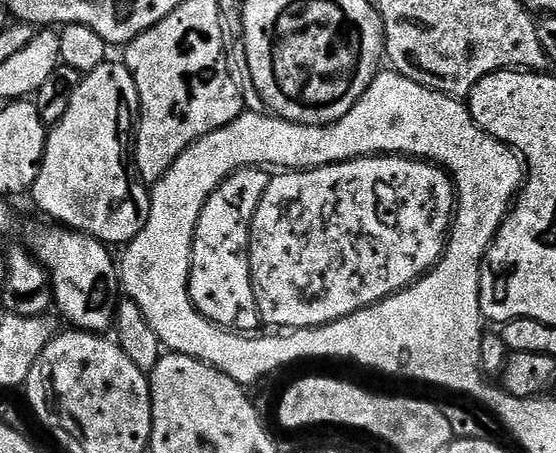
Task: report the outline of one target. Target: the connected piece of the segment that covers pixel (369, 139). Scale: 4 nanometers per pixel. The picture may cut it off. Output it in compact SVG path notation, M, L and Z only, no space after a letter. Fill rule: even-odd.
M400 74L399 76L395 76L394 78L388 78L387 80L381 80L380 82L376 83L373 85L371 88L371 94L368 96L359 96L359 100L357 101L357 105L355 109L351 112L351 116L347 120L339 120L337 122L337 130L332 130L331 127L327 128L311 128L311 129L305 129L305 128L298 128L297 130L281 130L281 122L269 122L269 118L264 118L264 116L261 115L259 112L253 112L253 114L249 114L249 112L242 112L242 114L239 115L238 118L235 120L231 120L231 124L227 124L223 128L219 128L215 132L211 132L207 136L203 136L202 138L199 139L194 146L188 146L188 148L182 152L182 154L177 157L175 160L175 164L171 164L171 168L167 171L167 173L162 176L161 179L159 179L157 182L152 183L151 186L151 193L149 196L149 215L147 216L147 220L145 221L145 226L143 229L141 229L136 236L134 236L130 242L127 243L127 245L124 247L125 250L125 255L122 256L122 258L119 258L119 282L120 285L123 287L124 293L132 299L132 301L135 304L139 304L139 308L143 312L143 316L147 316L147 324L151 324L151 328L155 328L155 332L159 336L159 340L161 341L162 347L166 351L175 353L175 354L186 354L187 356L191 356L195 360L199 360L200 362L206 362L208 366L213 366L215 369L217 369L219 372L223 372L227 376L231 376L231 380L235 380L236 382L240 382L242 386L249 388L252 387L251 384L252 382L257 382L260 380L260 378L265 378L268 376L268 374L273 374L276 372L276 370L281 370L284 368L284 366L289 366L292 364L292 362L301 362L304 360L304 358L350 358L351 361L353 362L362 362L363 365L365 366L370 366L371 369L373 370L382 370L383 373L385 374L402 374L403 377L405 378L418 378L419 381L421 382L430 382L431 385L433 386L446 386L447 389L449 390L459 390L459 392L466 392L469 388L475 388L475 374L479 370L479 343L483 337L483 329L481 330L481 322L483 323L483 315L481 313L481 280L483 277L483 263L486 261L488 252L489 252L489 246L493 242L493 237L497 235L499 232L499 228L503 224L503 220L509 215L509 211L523 185L523 162L522 159L519 157L517 151L511 149L510 146L506 146L504 142L500 142L499 140L495 140L488 134L487 132L483 132L483 128L479 128L475 124L475 120L473 119L472 116L469 114L469 108L468 105L464 101L458 100L456 98L451 98L447 94L440 94L439 92L435 92L434 90L429 90L426 86L421 86L417 82L412 82L410 78L407 76L403 76ZM325 146L333 146L333 163L339 163L339 162L347 162L349 161L350 158L367 158L370 156L404 156L407 158L416 158L418 160L424 160L426 162L432 162L438 166L441 167L442 170L446 171L449 175L450 178L453 179L453 185L455 187L455 213L453 216L453 225L450 229L449 232L449 240L448 242L445 243L445 253L441 255L441 259L438 260L437 265L433 267L432 270L429 271L428 274L423 275L421 278L418 278L416 282L413 283L413 285L407 287L405 290L400 290L399 293L393 294L389 298L384 298L382 302L376 302L374 306L369 306L366 310L360 310L359 312L355 312L351 316L347 316L346 318L341 318L337 322L332 322L329 326L314 326L312 330L291 330L288 332L265 332L269 334L262 333L260 336L246 336L240 332L234 332L232 330L225 330L222 328L222 326L217 326L213 322L209 322L204 318L204 316L201 315L201 313L195 308L195 304L191 300L191 296L189 295L189 265L191 264L191 260L193 259L193 233L195 232L195 228L197 227L197 221L199 220L199 216L201 215L201 209L204 208L206 200L209 199L210 196L212 196L213 192L217 190L218 188L221 187L221 183L225 181L226 178L229 177L231 174L236 174L237 171L243 170L246 168L270 168L269 166L281 166L277 168L284 168L286 171L289 172L296 172L299 170L312 170L314 169L313 165L311 164L311 156L313 156L313 160L315 160L315 168L319 166L323 166L323 148Z

